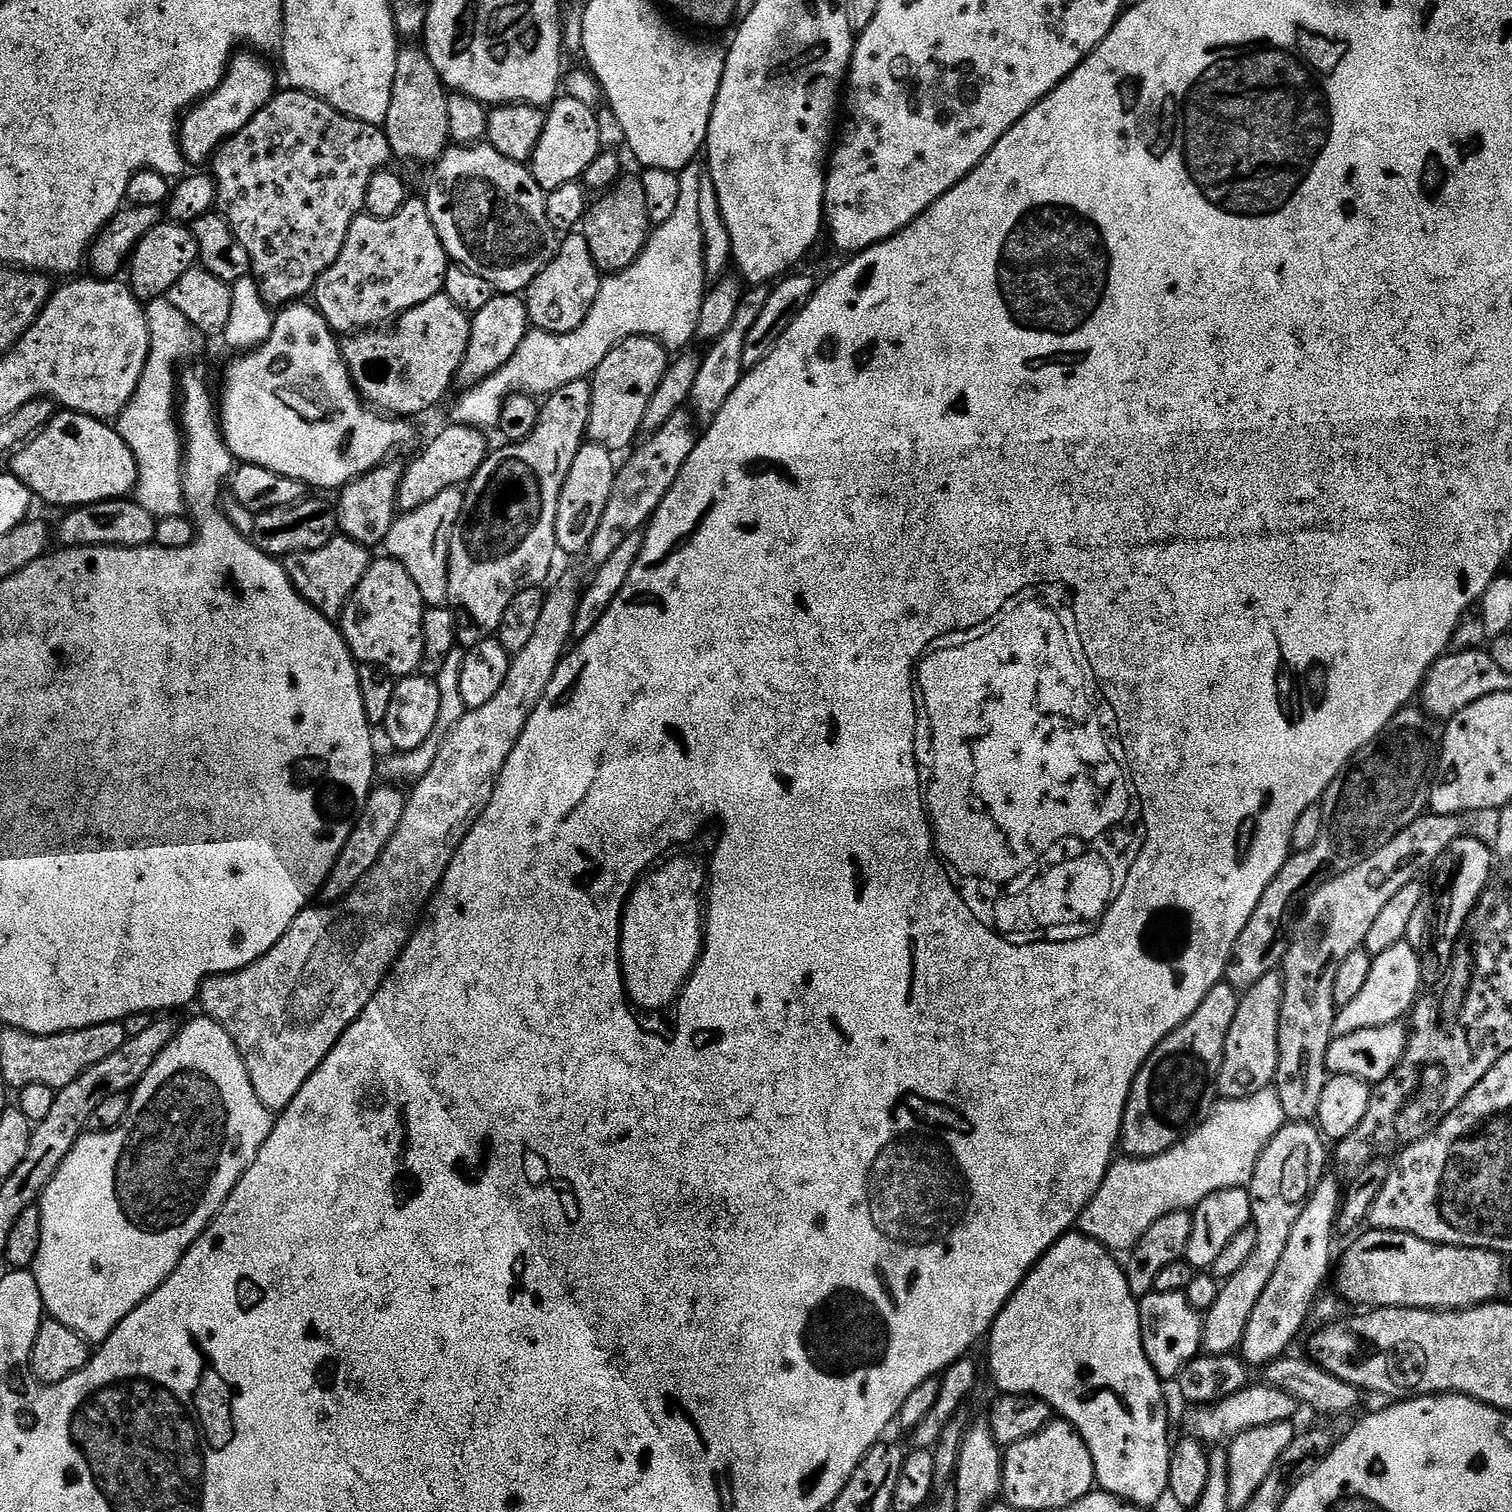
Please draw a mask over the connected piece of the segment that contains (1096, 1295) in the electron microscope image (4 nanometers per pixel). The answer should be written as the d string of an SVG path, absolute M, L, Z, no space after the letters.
M1069 1230L1063 1236L1059 1236L1049 1246L1048 1251L1040 1257L1040 1261L1028 1271L1027 1276L1016 1287L1015 1294L1008 1299L1007 1306L1000 1311L998 1318L992 1324L992 1331L986 1340L987 1344L988 1368L992 1371L993 1382L1000 1387L999 1391L1004 1394L1042 1398L1052 1407L1057 1417L1074 1425L1082 1442L1086 1442L1090 1450L1096 1471L1096 1482L1103 1491L1114 1494L1119 1500L1129 1500L1131 1504L1141 1509L1158 1503L1162 1498L1165 1499L1174 1447L1173 1441L1171 1439L1168 1441L1168 1404L1164 1401L1165 1385L1154 1370L1154 1366L1150 1366L1150 1358L1146 1358L1144 1353L1142 1326L1140 1325L1140 1301L1130 1290L1121 1261L1113 1253L1079 1230Z

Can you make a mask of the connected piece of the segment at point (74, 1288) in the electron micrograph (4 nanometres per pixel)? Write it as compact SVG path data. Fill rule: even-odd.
M203 1014L197 1016L197 1020L177 1033L175 1040L156 1059L154 1066L146 1070L146 1078L142 1078L142 1082L131 1093L124 1123L109 1132L88 1132L81 1136L38 1201L42 1218L42 1246L38 1246L38 1258L30 1270L38 1282L45 1313L89 1342L103 1342L120 1325L122 1318L126 1318L126 1314L134 1311L147 1296L158 1290L158 1286L162 1286L162 1282L166 1282L166 1278L170 1278L170 1274L174 1274L186 1250L190 1250L192 1243L204 1233L212 1219L222 1210L234 1186L244 1177L245 1170L256 1161L261 1146L272 1133L273 1113L260 1101L258 1094L254 1094L250 1074L240 1051L236 1049L231 1033L212 1017Z

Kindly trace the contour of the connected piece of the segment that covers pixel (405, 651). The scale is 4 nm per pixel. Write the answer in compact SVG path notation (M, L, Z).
M373 559L366 578L354 590L352 601L344 607L342 631L352 655L360 664L373 664L385 668L397 678L411 676L424 657L424 609L426 607L414 578L397 560Z

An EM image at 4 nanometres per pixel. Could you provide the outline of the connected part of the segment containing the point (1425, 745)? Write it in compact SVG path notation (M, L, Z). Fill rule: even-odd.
M1409 706L1390 718L1387 730L1374 738L1348 765L1330 782L1324 792L1320 809L1322 810L1322 834L1318 834L1318 842L1310 846L1310 850L1289 855L1288 861L1282 866L1280 873L1266 886L1266 894L1258 901L1254 914L1250 914L1250 922L1246 922L1246 930L1238 934L1238 942L1232 951L1226 973L1227 983L1237 990L1247 990L1254 986L1266 974L1277 971L1281 967L1284 955L1288 949L1288 941L1298 913L1307 904L1312 895L1328 880L1338 878L1338 874L1346 874L1358 862L1370 858L1374 850L1382 850L1390 838L1394 838L1406 826L1410 826L1425 815L1429 807L1428 795L1432 792L1432 778L1436 775L1436 765L1440 758L1440 749L1444 742L1444 728L1427 712L1416 706Z

